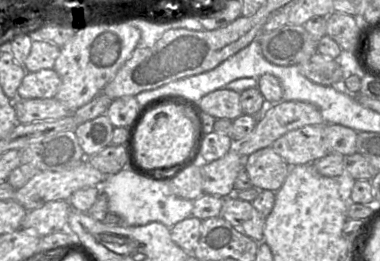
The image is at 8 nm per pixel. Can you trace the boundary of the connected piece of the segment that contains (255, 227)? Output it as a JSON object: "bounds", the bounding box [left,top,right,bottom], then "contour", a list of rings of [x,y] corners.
{"bounds":[220,196,265,243],"contour":[[[235,196],[227,197],[223,200],[220,216],[244,235],[258,243],[264,242],[265,217],[251,202],[239,200]]]}

